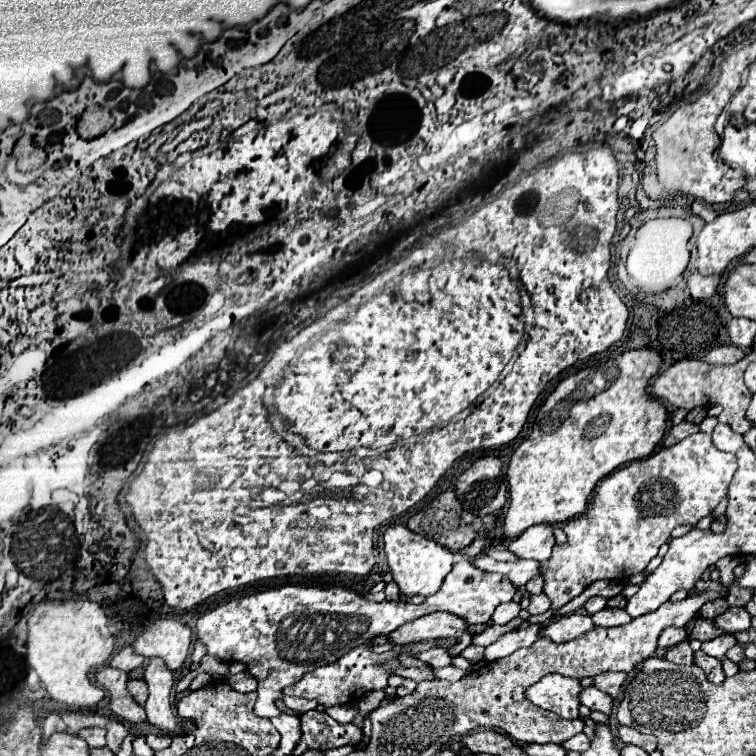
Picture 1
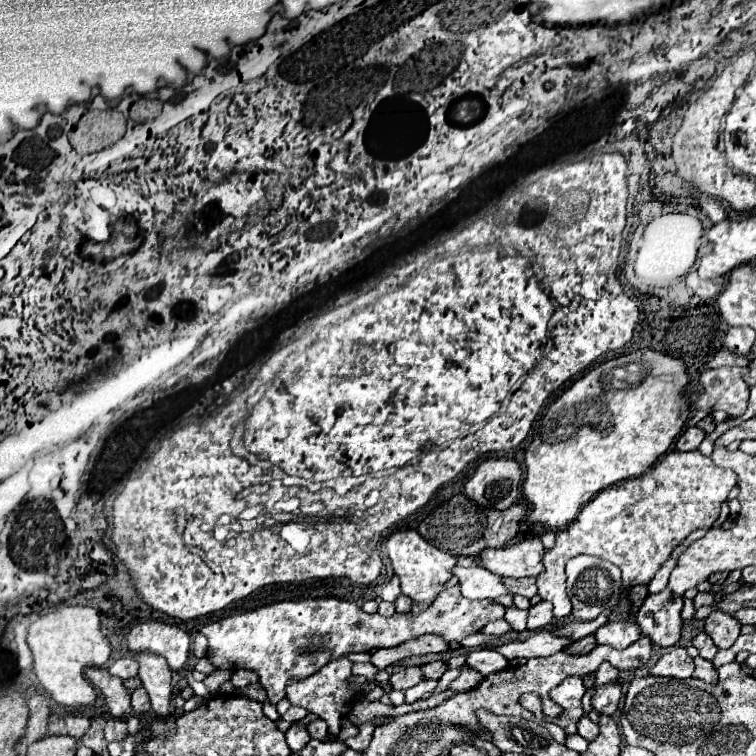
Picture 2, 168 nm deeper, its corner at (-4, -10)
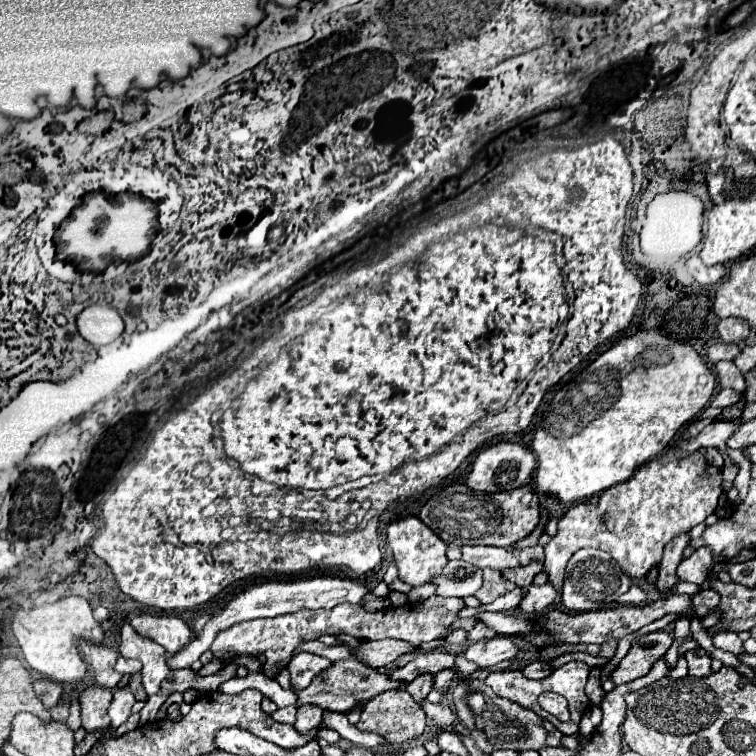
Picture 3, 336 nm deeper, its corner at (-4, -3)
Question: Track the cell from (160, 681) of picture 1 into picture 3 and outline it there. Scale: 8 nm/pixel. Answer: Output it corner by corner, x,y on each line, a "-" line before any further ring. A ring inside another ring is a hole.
128,623
120,631
120,655
142,661
142,685
148,695
160,691
160,683
170,673
166,651
152,639
140,637

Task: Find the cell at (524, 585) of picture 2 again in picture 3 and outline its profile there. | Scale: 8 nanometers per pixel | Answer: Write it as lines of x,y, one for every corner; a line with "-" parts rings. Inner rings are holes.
484,569
484,585
476,593
476,597
486,605
486,603
492,603
496,597
500,597
508,591
514,591
514,589
516,589
516,583
508,581
500,571

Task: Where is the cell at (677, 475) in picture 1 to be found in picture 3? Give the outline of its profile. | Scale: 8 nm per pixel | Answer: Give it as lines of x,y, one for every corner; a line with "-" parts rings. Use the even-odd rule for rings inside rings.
670,447
654,461
644,463
628,481
612,485
610,489
602,491
598,495
598,505
590,505
588,501
584,501
566,511
566,515
558,521
558,533
550,539
550,543
544,545
544,553
546,553
544,573
548,575
548,583
556,591
562,589
564,567
568,559
572,557
572,553
576,553
576,549
596,547
600,551
606,551
618,561
618,565
630,579
642,579
650,569
660,565
662,551
674,537
686,533
694,525
702,523
710,513
714,513
718,499
722,495
722,489
720,489
722,471
710,465
702,451
694,451
688,457
678,457
676,451
678,451
676,447

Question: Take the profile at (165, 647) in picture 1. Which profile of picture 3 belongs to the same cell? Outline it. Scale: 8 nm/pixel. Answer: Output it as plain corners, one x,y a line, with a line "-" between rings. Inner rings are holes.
138,615
130,621
134,631
142,637
148,637
162,645
168,655
178,653
190,641
188,625
176,615

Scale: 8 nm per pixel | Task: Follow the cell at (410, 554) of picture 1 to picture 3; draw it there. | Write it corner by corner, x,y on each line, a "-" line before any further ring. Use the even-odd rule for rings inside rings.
406,517
400,521
392,521
388,525
388,545
392,549
392,555
398,567
398,577
412,587
426,585
434,577
440,577
440,571
448,563
446,543
438,535
434,535
418,517

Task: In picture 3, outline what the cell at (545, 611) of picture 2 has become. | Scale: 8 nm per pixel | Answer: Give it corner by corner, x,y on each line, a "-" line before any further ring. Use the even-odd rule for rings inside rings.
530,585
528,587
528,595
522,599
522,603
520,603
520,611
524,611
524,613
528,613
528,615
534,615
534,613
540,613
540,611
544,611
544,609
548,609
552,603
554,603
554,599
556,599
556,591
552,589
552,585
540,585
540,587
536,587
536,585

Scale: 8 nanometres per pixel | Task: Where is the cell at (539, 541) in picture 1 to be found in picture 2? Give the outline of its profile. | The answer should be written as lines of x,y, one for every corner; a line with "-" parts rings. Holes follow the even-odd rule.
540,538
524,540
514,546
498,548
498,550
484,550
476,556
478,566
484,566
498,576
506,578
526,578
526,576
538,576
544,572
542,556
544,546

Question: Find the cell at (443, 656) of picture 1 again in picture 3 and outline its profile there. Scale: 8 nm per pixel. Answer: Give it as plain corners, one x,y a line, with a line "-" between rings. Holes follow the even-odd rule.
348,659
348,661
334,661
324,673
314,677
312,685
308,685
304,691
296,691
296,693
298,693
298,705
312,703
312,705
320,705
322,709
328,709
328,711
350,711
354,703
368,701
368,699
376,697
380,691
398,689
400,685
404,685
404,681
394,681
394,679
390,679
390,675
380,673
358,659

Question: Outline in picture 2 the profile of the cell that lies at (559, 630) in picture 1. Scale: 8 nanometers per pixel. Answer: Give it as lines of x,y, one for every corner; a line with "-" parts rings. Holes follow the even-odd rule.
536,632
528,640
506,642
502,646
496,646
496,652
500,652
508,662
512,662
516,658
550,656
550,654
556,654
556,652
564,650
564,646
568,646
568,644
572,644
572,640
558,638
550,632

